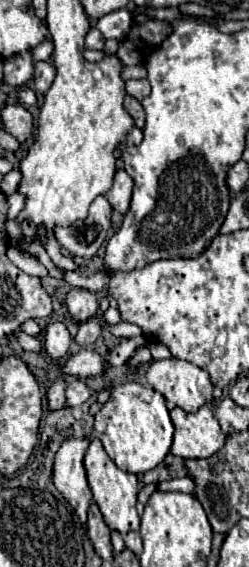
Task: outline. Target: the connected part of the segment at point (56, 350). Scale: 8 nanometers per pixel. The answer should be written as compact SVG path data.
M62 322L48 324L44 334L46 334L46 336L44 336L44 338L46 338L46 342L44 342L46 354L48 354L54 362L66 358L66 354L68 354L68 346L70 346L70 342L72 342L72 338L70 338L66 326L64 326Z

